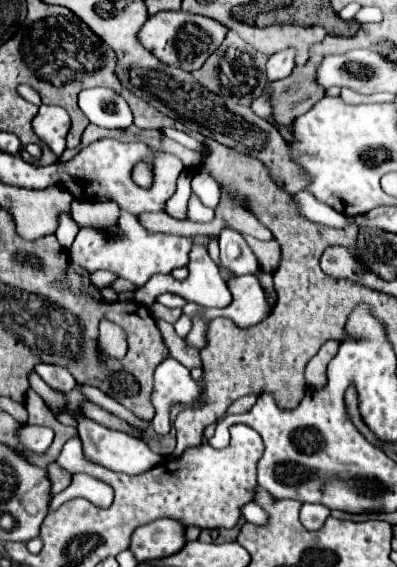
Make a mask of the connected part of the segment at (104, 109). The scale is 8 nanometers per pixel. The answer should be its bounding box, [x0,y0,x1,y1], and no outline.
[78,90,132,128]

